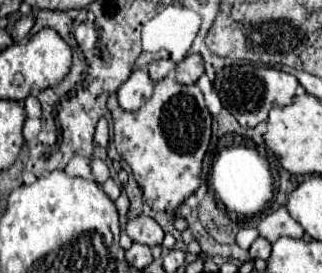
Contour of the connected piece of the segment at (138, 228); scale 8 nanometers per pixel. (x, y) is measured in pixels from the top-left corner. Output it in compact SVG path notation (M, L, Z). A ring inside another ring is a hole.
M139 215L133 221L129 221L125 231L135 243L143 243L149 247L163 243L163 229L159 227L159 223L155 219L145 217L145 215Z

